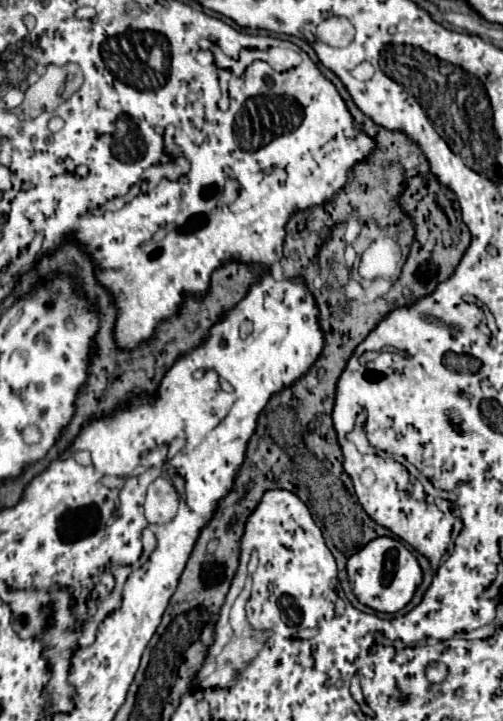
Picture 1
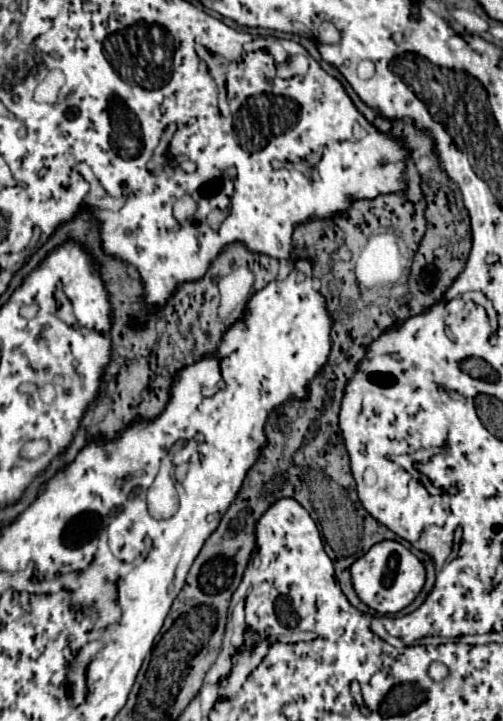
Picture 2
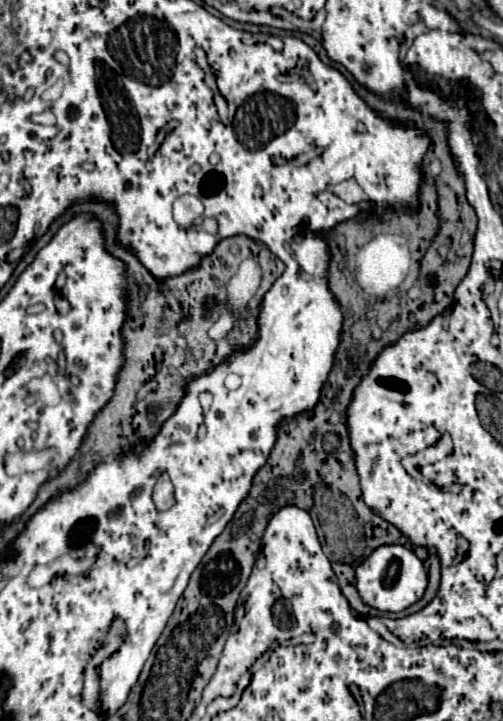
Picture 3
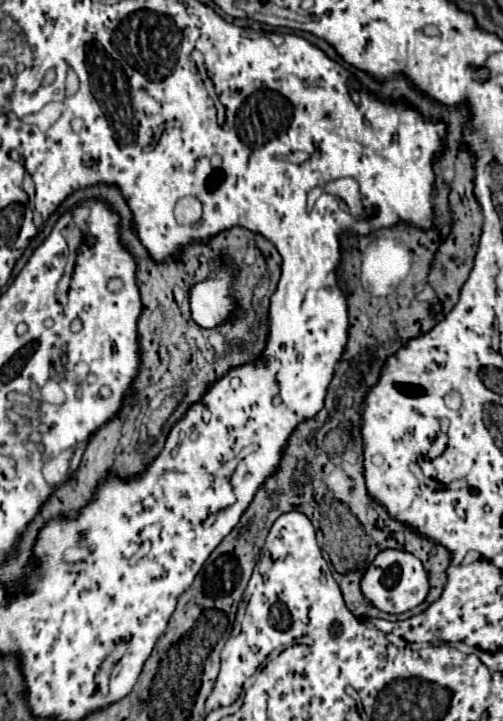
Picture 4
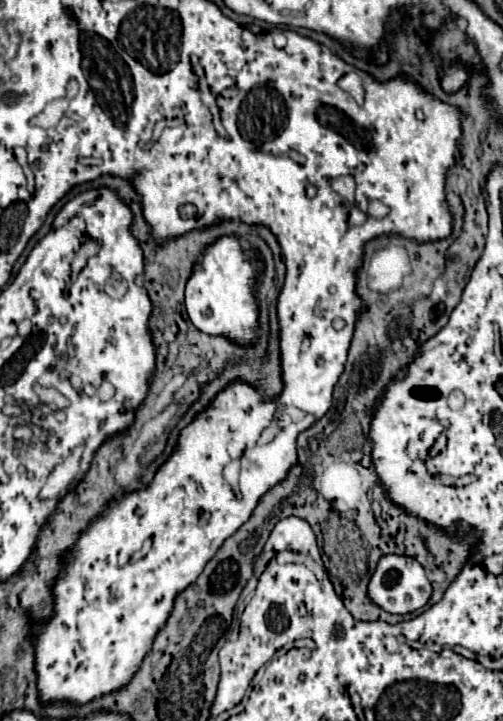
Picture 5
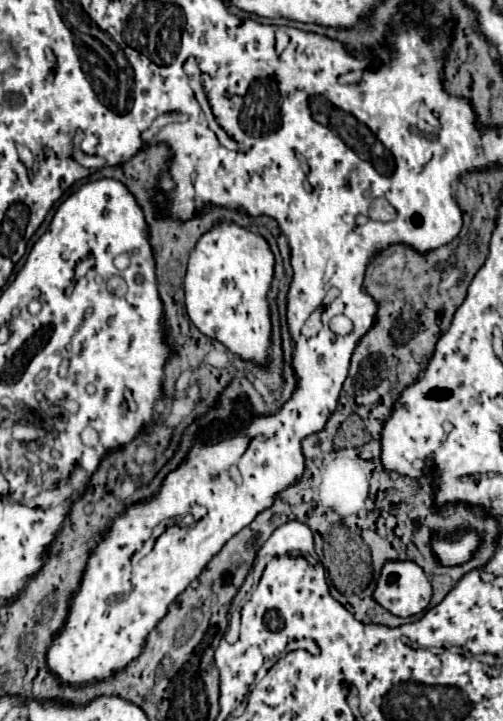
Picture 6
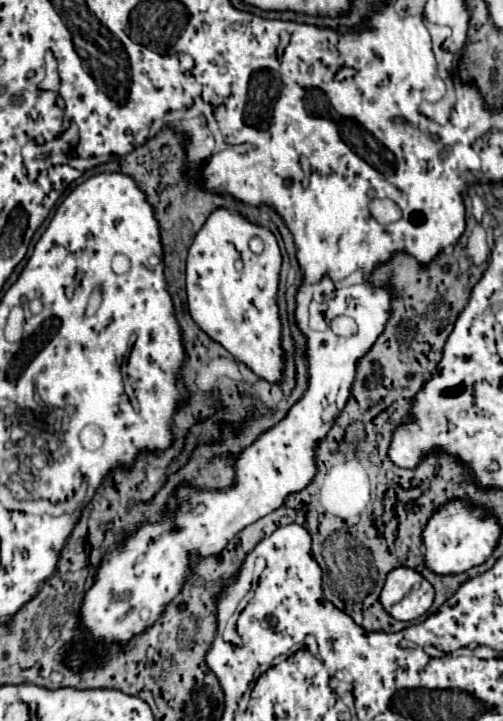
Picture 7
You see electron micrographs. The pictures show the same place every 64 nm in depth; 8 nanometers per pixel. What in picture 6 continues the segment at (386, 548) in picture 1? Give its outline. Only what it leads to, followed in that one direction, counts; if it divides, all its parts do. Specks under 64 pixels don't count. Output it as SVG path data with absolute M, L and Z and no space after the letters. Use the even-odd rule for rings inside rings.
M386 562L374 588L374 600L394 616L414 616L426 610L432 586L416 562Z

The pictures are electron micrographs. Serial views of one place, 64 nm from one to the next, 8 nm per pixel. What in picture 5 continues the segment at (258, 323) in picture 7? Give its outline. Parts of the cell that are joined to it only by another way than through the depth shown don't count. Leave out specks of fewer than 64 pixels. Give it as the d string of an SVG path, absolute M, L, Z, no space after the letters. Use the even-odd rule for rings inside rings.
M224 236L214 246L206 248L200 264L194 266L194 274L186 284L186 310L192 324L206 334L222 334L238 344L250 344L256 340L258 304L254 300L254 286L262 262L250 262L244 252L244 244L238 236Z

